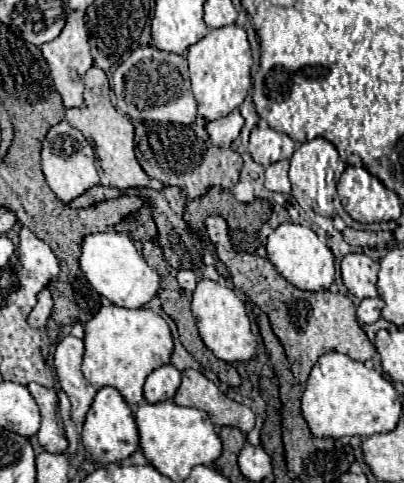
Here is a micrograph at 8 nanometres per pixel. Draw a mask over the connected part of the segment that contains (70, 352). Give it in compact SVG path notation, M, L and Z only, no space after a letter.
M67 335L55 351L55 371L59 377L61 389L69 395L73 405L73 421L81 425L85 421L85 413L89 411L97 389L83 377L81 363L83 363L85 345L83 339Z

